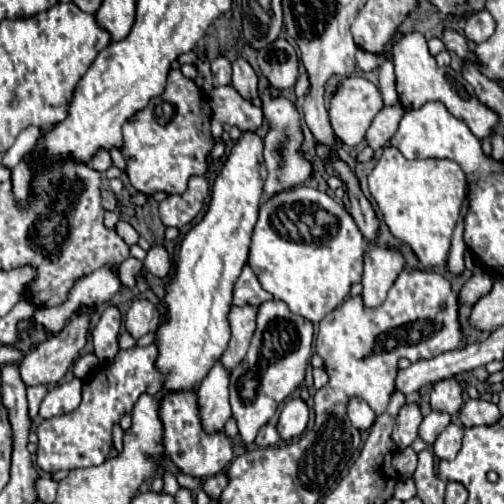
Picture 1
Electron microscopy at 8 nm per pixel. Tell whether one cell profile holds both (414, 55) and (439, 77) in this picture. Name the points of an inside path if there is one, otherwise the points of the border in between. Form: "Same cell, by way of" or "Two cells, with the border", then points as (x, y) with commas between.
Same cell, by way of (422, 72)

